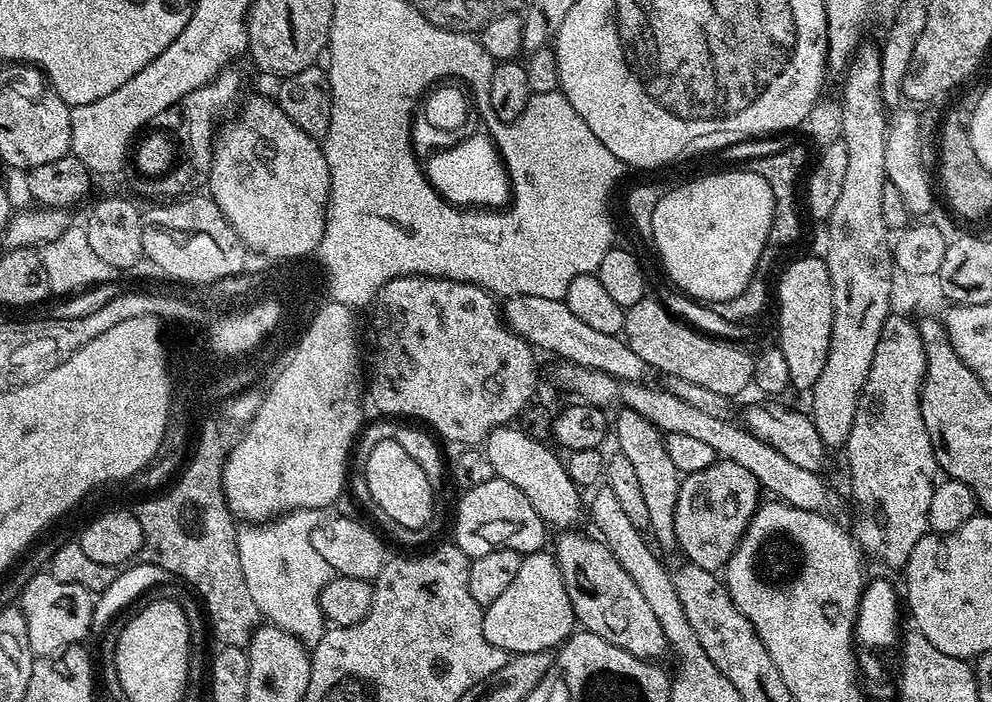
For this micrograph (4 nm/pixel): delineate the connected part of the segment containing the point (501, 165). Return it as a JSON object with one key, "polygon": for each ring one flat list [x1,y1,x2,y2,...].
{"polygon":[[472,138,450,152,432,152,430,158,418,160,414,166,422,166,432,182,452,200,456,200,464,210,472,208,472,202,498,204,508,200,506,186,506,155,490,138]]}

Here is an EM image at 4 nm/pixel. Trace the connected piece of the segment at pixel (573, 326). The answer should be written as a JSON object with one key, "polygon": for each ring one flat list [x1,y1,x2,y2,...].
{"polygon":[[510,296,503,301,502,315,511,332,518,334,535,349,552,352,569,363,593,368,627,382,643,381,644,374,648,372,647,365,620,336,592,329,588,323,582,322,582,318,578,318,578,314,574,314,574,310,570,310,564,299]]}

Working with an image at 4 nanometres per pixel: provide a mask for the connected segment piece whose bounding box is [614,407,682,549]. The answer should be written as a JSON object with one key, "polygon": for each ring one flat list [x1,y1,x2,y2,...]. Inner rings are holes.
{"polygon":[[621,407,616,413,618,414,616,420,614,416,615,447,634,466,644,501,646,501,646,510,650,513,648,528,656,531,657,541,655,540,655,543,661,549,663,549,662,547,675,549,677,543,674,530,674,510,678,506,678,490,682,474,678,467,674,466,673,459,667,454,665,433,657,429,642,414,638,414,628,407]]}

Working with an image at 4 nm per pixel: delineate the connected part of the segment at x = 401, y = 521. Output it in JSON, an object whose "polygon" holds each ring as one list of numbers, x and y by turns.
{"polygon":[[392,439,382,440,362,461,365,486,375,507,388,520,393,520,400,528,424,528,436,512,437,493,430,486,430,478,422,471,422,466,398,446]]}

